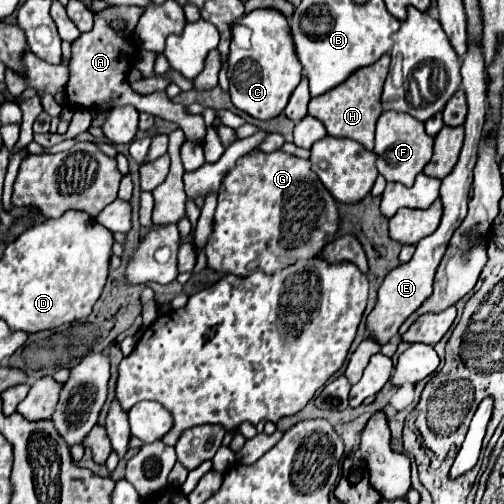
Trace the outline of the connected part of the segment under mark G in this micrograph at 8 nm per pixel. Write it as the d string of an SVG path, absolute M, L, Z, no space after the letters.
M284 151L246 153L226 173L218 191L218 207L214 213L212 235L204 245L206 265L216 273L232 273L236 277L248 277L258 269L272 275L284 267L294 265L298 259L318 257L324 245L336 239L338 227L340 215L336 199L320 183L320 179L312 171L310 161L298 159Z

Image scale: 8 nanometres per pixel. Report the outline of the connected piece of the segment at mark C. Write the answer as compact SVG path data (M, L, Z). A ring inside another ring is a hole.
M252 11L248 15L242 15L238 23L252 31L252 47L240 49L236 43L230 45L232 57L228 79L232 105L254 119L274 119L284 111L292 91L302 79L300 63L296 63L296 53L292 47L292 37L288 35L288 21L284 15L278 15L278 11Z

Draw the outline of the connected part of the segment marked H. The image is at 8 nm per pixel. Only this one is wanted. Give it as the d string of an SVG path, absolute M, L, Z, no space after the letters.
M386 53L372 67L366 67L364 71L356 71L356 75L352 75L352 79L346 79L340 87L334 87L332 91L310 99L308 115L322 121L328 135L354 139L364 149L372 151L372 147L374 147L374 127L376 127L378 117L384 113L380 97L382 97L384 79L388 75L388 67L390 67L390 55Z

